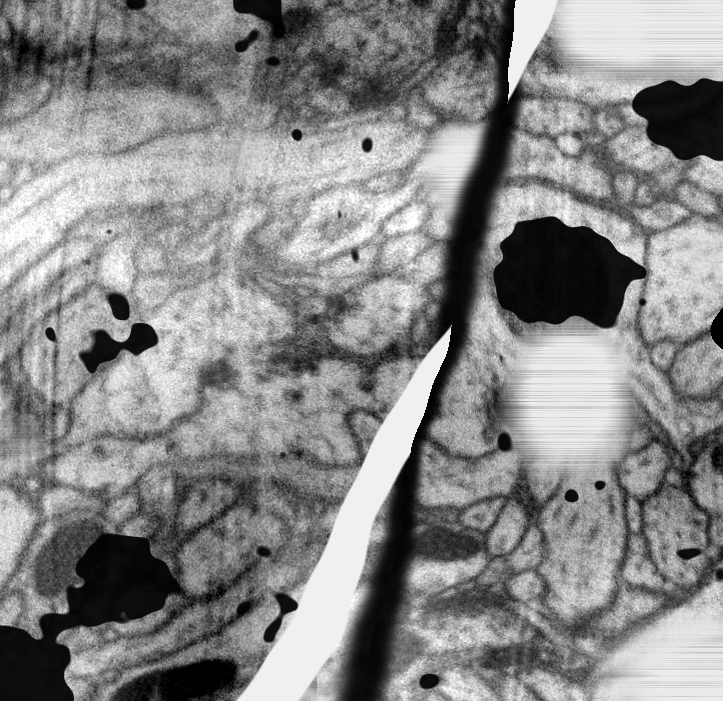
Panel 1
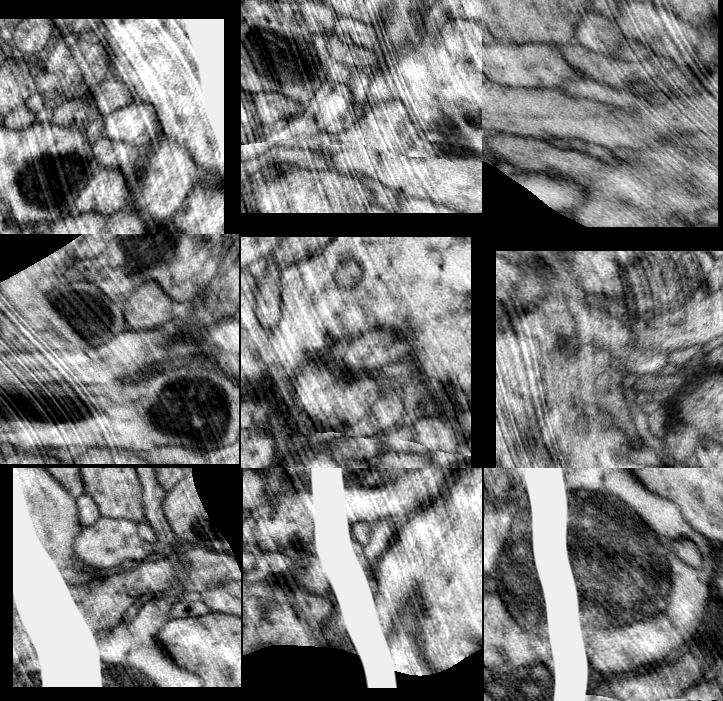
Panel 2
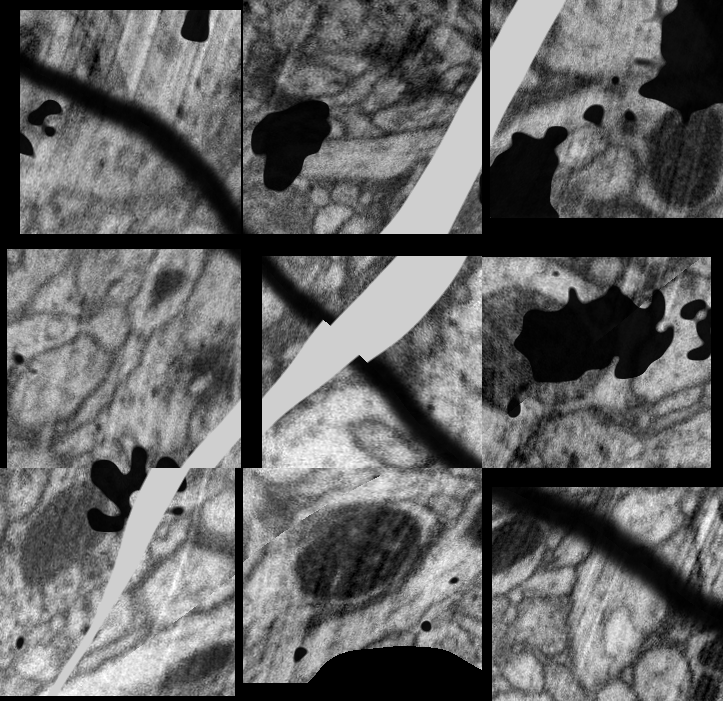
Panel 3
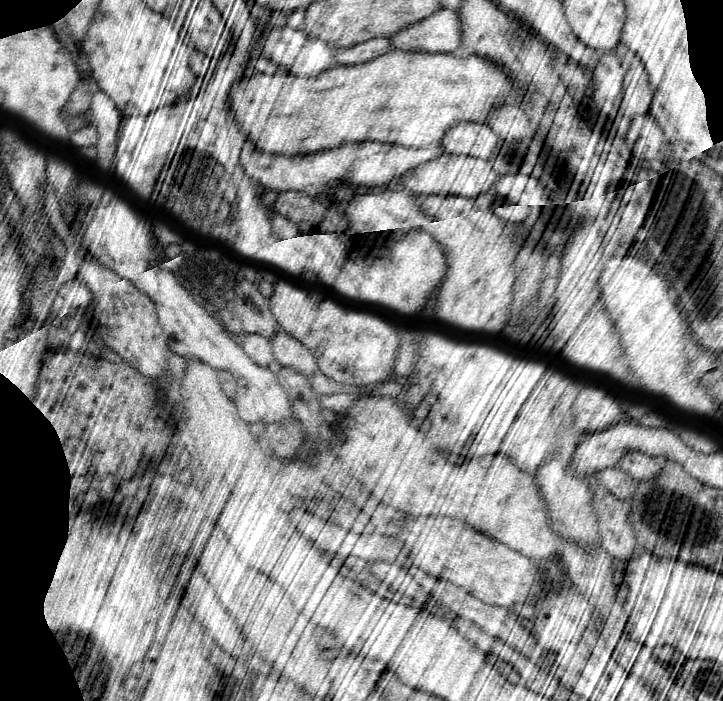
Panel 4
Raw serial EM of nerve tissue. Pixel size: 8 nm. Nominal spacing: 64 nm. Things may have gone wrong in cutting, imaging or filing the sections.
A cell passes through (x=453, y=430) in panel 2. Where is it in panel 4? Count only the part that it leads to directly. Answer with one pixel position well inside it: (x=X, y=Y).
(x=287, y=349)

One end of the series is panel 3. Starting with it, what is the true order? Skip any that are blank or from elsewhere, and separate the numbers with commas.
3, 2, 1, 4

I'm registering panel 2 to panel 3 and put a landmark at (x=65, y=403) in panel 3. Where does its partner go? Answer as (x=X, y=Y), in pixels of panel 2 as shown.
(x=295, y=179)

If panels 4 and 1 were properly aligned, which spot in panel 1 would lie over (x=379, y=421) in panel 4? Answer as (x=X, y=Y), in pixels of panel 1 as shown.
(x=280, y=325)

